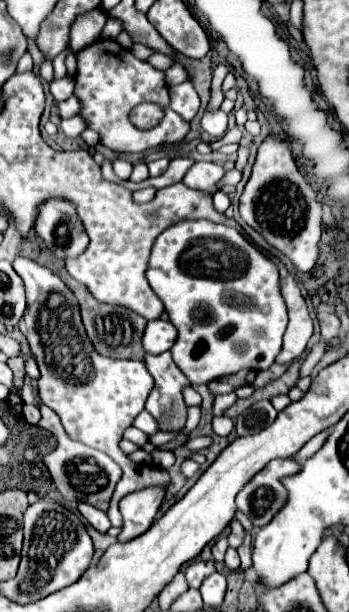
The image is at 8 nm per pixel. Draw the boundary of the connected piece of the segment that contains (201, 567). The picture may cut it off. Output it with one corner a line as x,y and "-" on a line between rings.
193,560
186,568
186,580
188,580
188,586
192,588
198,588
200,582
203,582
205,578
210,576
216,571
215,563
212,560

